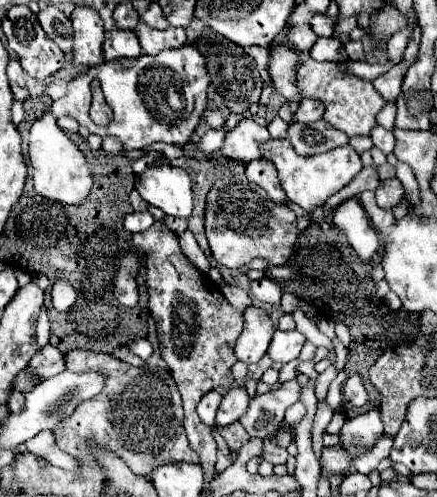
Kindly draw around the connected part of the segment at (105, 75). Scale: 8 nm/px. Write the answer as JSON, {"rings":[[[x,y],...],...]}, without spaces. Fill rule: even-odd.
{"rings":[[[184,45],[180,49],[172,49],[172,51],[162,51],[156,57],[148,57],[142,55],[138,59],[118,59],[118,61],[104,61],[98,67],[88,69],[88,73],[72,79],[68,83],[68,93],[52,103],[52,115],[62,117],[62,115],[70,115],[74,117],[80,125],[88,127],[90,133],[96,133],[100,137],[106,135],[114,135],[124,143],[124,149],[142,149],[146,145],[152,143],[176,143],[176,145],[184,145],[192,139],[194,129],[200,121],[200,115],[206,109],[206,95],[208,95],[208,87],[210,87],[210,75],[206,71],[206,61],[204,57],[192,47],[192,45]],[[90,81],[100,81],[100,87],[104,91],[104,95],[108,97],[108,103],[114,111],[114,117],[110,121],[108,127],[98,127],[94,125],[94,121],[90,119],[90,101],[92,101],[92,93],[90,93]]]}

